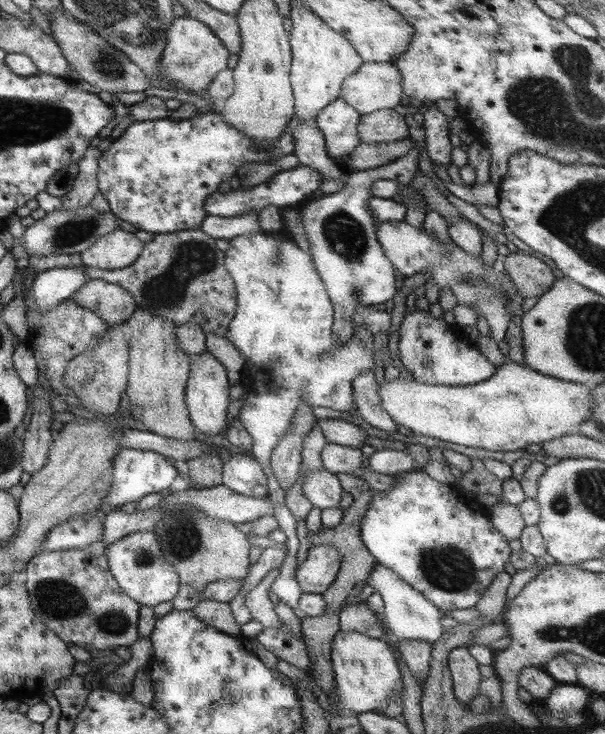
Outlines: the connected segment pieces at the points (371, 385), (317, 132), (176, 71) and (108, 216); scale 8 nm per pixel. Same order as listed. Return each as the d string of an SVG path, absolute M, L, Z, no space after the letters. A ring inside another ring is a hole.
M366 372L356 376L352 380L352 398L357 405L357 414L362 416L370 426L384 430L386 434L396 434L398 428L395 420L380 406L378 396L378 383L372 372Z
M292 120L288 126L294 139L294 152L300 164L314 168L322 174L323 180L340 180L346 171L334 159L328 157L324 134L315 120L295 124Z
M188 17L175 18L166 32L166 47L160 54L157 71L160 78L180 90L200 92L207 90L210 82L220 71L228 69L228 50L206 24Z
M92 204L78 210L54 210L48 212L43 219L35 220L31 226L26 227L26 231L15 244L20 244L29 256L76 254L90 248L98 238L119 228L119 220L114 212L110 210L100 212Z

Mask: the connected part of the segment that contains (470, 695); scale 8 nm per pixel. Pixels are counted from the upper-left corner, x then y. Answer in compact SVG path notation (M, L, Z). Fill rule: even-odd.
M468 646L453 648L448 654L448 668L452 677L454 697L464 708L478 696L478 687L483 676L478 670L478 661L468 653Z

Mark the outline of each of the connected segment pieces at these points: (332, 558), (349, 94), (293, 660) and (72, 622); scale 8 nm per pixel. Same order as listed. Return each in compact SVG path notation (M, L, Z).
M331 545L310 547L306 559L296 569L296 580L304 593L322 594L336 580L340 563L340 554Z
M396 58L392 62L363 62L360 69L354 74L344 79L342 88L340 88L340 99L344 99L350 106L354 107L361 115L372 114L378 110L392 109L396 105L401 104L400 100L403 97L402 79L400 71L394 64Z
M280 600L275 606L275 612L282 625L274 628L268 627L257 634L256 638L279 660L286 660L306 673L310 673L312 659L306 651L306 643L302 638L301 620L291 607Z
M88 549L62 550L38 553L30 559L26 572L26 590L31 601L32 613L40 618L46 628L56 632L69 646L78 645L84 650L112 650L116 646L132 646L139 638L138 620L141 606L120 588L110 572L105 554L95 556Z

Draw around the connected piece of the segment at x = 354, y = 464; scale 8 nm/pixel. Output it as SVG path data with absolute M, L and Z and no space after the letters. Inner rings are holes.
M327 443L321 452L324 469L336 474L348 474L353 478L359 476L362 459L366 457L364 449L332 443Z

